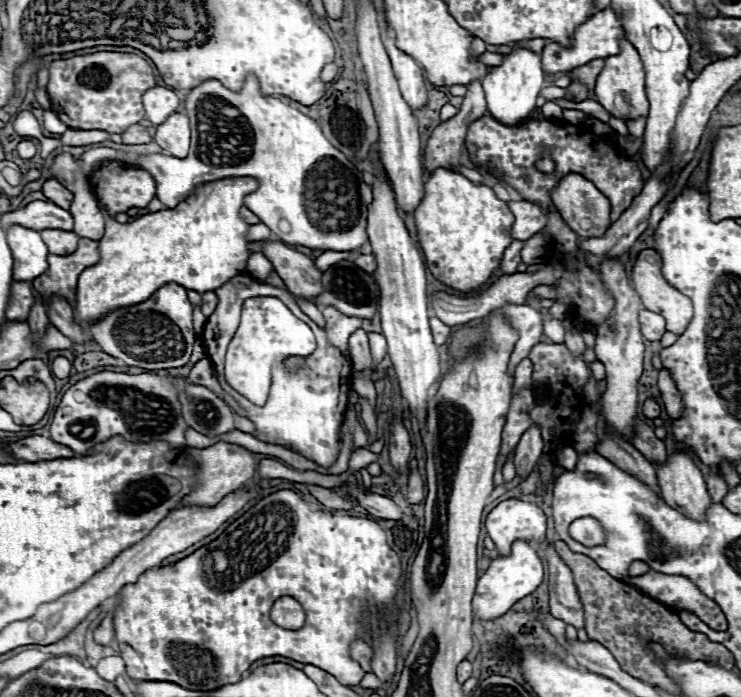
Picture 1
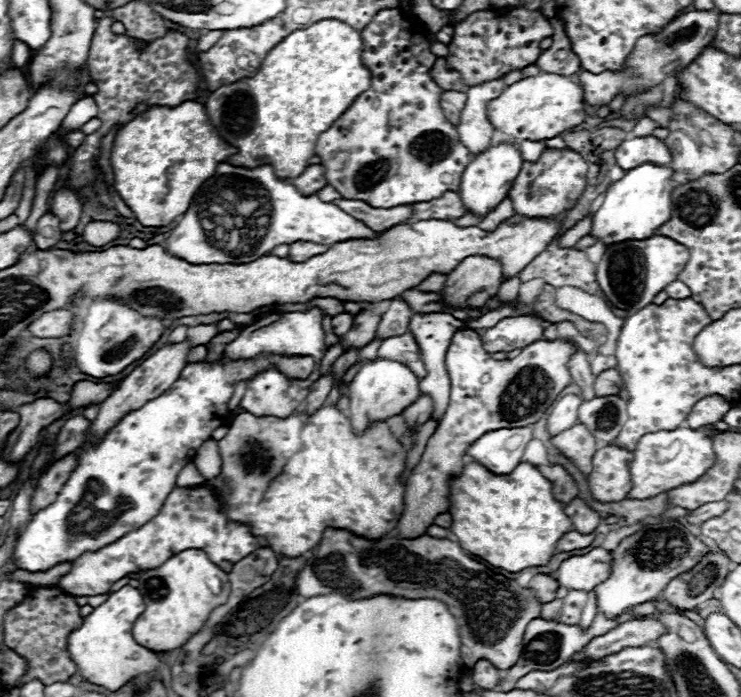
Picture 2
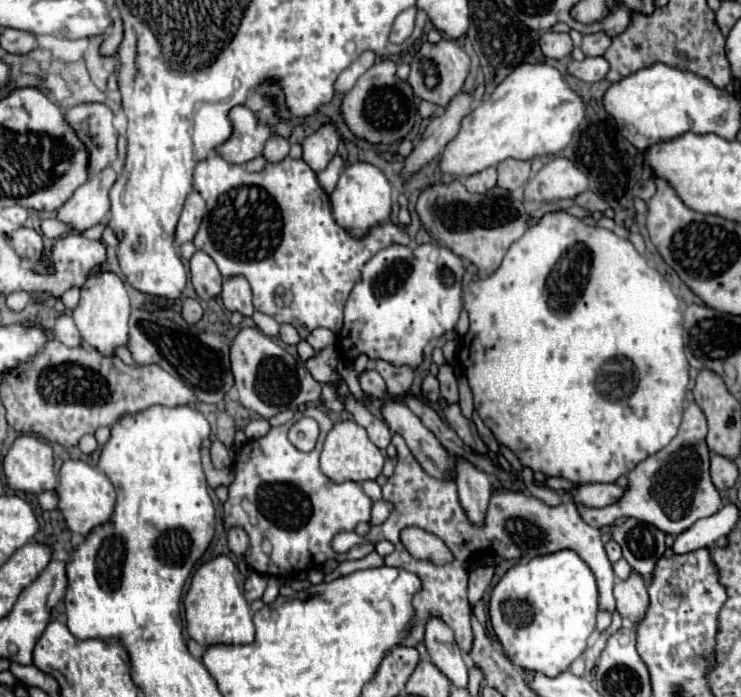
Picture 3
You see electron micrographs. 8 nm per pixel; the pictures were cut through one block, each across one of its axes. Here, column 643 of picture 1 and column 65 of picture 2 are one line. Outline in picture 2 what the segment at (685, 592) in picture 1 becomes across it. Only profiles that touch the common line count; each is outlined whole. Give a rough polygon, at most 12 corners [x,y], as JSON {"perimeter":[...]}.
{"perimeter":[[208,486],[174,488],[152,520],[84,552],[58,586],[108,594],[184,548],[230,572],[260,546]]}

